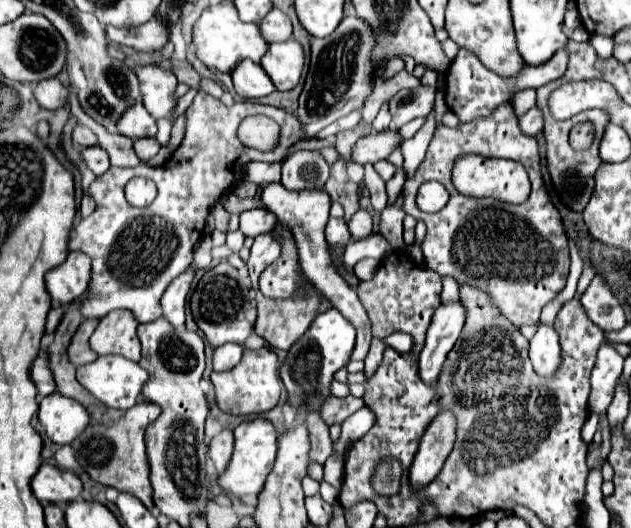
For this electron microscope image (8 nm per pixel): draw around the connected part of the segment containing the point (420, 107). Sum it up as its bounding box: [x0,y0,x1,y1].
[389,84,437,130]

